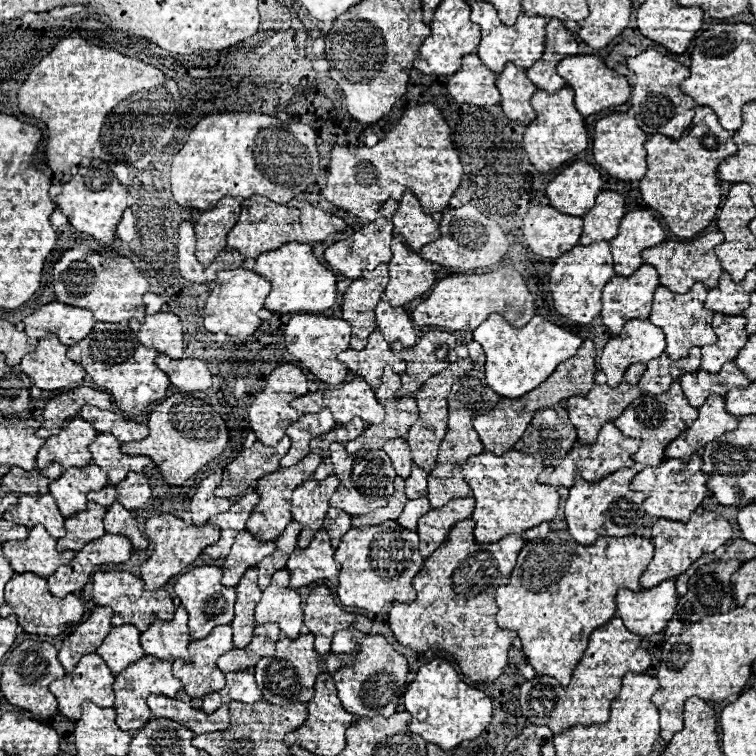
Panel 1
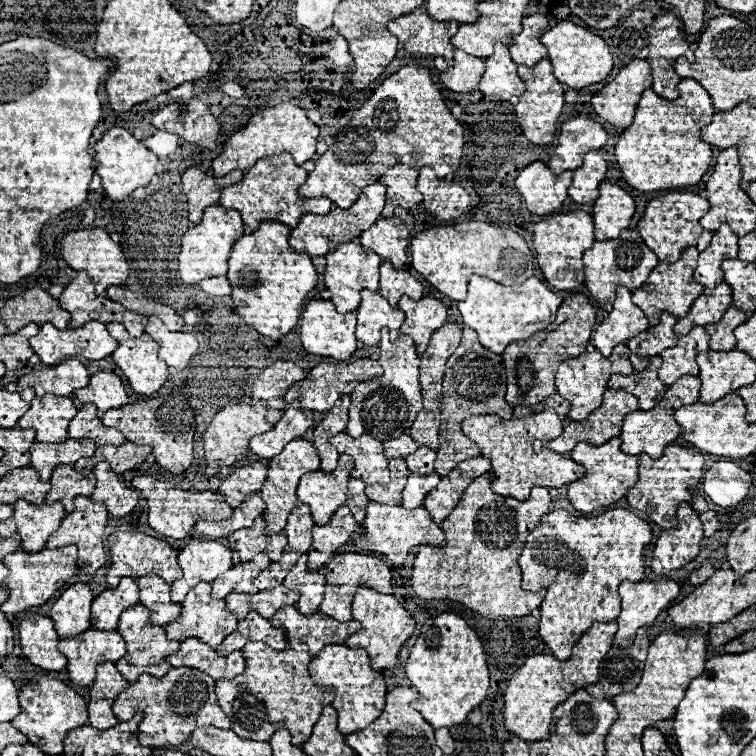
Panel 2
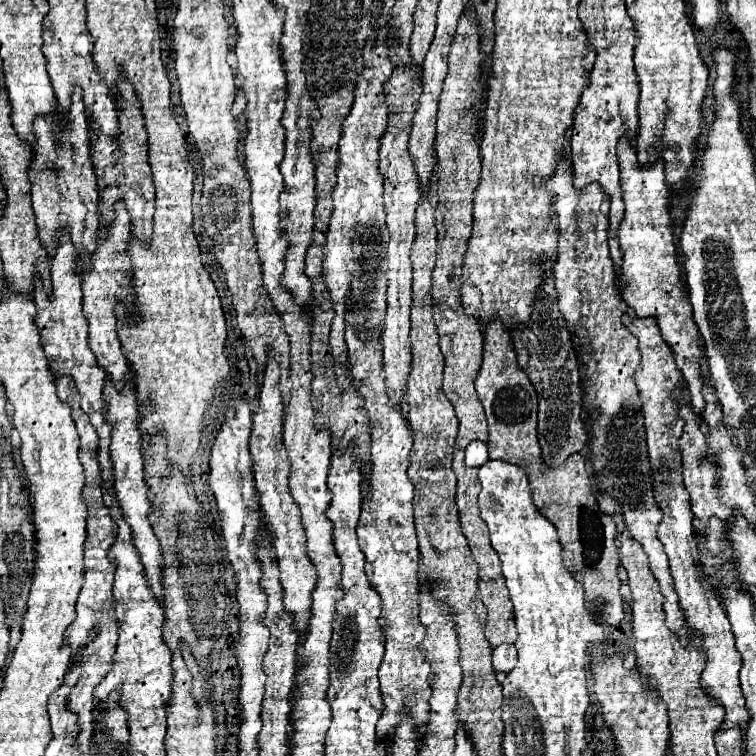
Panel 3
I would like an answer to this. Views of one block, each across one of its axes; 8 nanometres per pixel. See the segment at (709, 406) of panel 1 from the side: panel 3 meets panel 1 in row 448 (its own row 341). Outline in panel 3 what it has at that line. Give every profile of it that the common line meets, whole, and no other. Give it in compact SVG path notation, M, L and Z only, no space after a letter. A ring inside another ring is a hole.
M620 140L618 144L618 160L620 160L620 176L622 176L622 200L626 204L626 214L624 220L620 222L618 230L618 240L620 248L624 252L622 256L622 280L626 282L624 288L624 302L634 308L636 316L648 318L652 316L660 328L660 334L664 342L674 352L674 360L678 370L684 374L684 380L688 384L690 396L692 396L692 406L700 412L704 408L704 398L702 398L702 386L704 386L704 348L700 346L700 332L696 328L696 322L692 320L692 306L688 304L688 292L684 290L684 284L680 282L680 268L678 268L678 258L676 258L676 244L674 244L674 228L670 224L668 216L668 188L664 182L664 164L658 160L656 164L642 168L636 160L636 152L630 146L628 140Z

